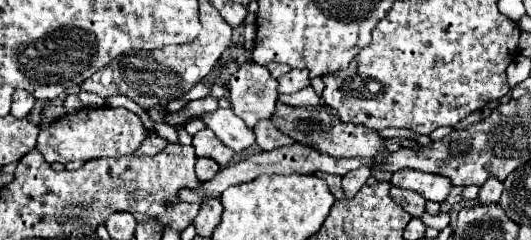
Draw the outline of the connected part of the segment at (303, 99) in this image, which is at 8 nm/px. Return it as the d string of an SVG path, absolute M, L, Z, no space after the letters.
M309 85L309 87L305 87L305 89L301 89L301 91L293 93L293 95L279 95L279 101L285 103L285 105L293 105L293 107L297 107L297 105L315 107L315 105L319 105L319 95Z

